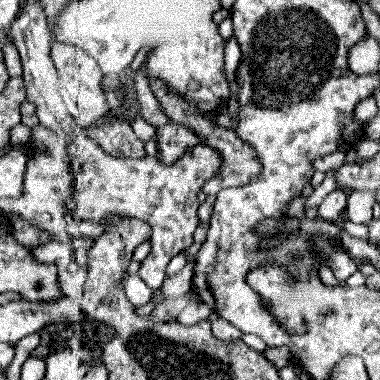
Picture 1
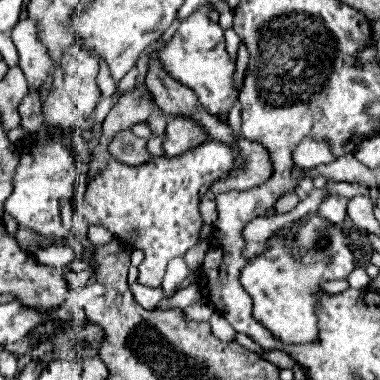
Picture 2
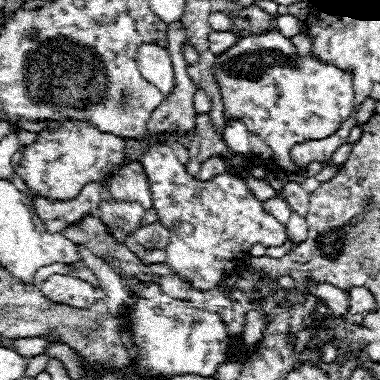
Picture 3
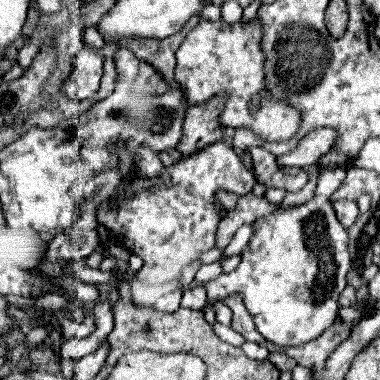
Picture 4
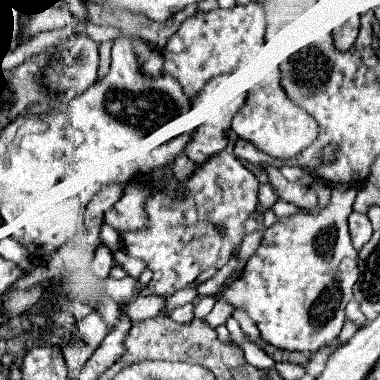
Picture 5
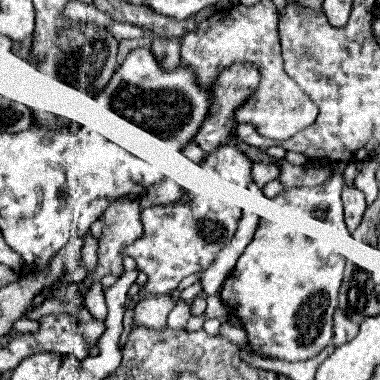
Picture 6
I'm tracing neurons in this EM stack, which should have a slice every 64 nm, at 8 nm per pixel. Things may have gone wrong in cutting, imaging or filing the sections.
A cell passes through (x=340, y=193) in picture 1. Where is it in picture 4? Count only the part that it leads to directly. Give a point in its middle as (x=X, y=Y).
(x=348, y=212)

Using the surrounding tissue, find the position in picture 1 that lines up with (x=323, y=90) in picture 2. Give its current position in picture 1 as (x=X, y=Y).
(x=323, y=90)

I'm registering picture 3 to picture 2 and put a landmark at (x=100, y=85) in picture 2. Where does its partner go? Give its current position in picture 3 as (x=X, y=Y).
(x=79, y=273)

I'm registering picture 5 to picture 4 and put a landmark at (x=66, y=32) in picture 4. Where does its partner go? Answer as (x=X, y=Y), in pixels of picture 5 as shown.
(x=59, y=21)

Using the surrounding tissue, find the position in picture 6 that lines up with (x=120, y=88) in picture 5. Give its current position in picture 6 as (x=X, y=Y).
(x=131, y=87)

